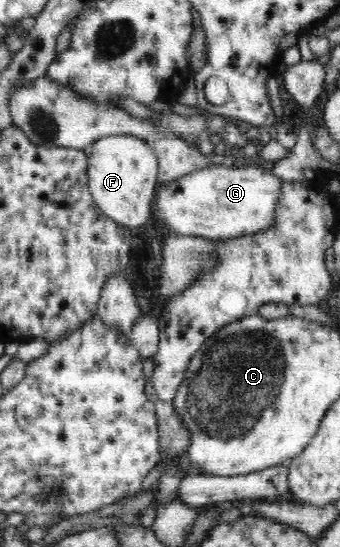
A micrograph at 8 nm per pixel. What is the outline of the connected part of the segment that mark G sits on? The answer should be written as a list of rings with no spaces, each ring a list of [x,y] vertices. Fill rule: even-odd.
[[[216,164],[187,175],[156,189],[151,218],[157,225],[164,224],[176,235],[229,239],[258,234],[274,224],[284,182],[261,166]]]

